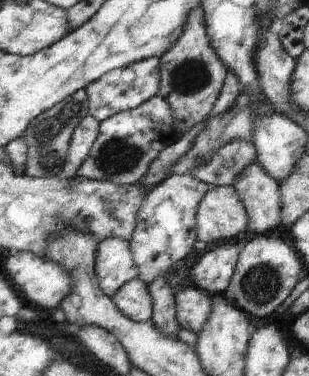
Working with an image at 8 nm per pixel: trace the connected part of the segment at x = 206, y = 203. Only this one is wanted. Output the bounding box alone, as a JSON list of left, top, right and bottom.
[197,186,249,242]

